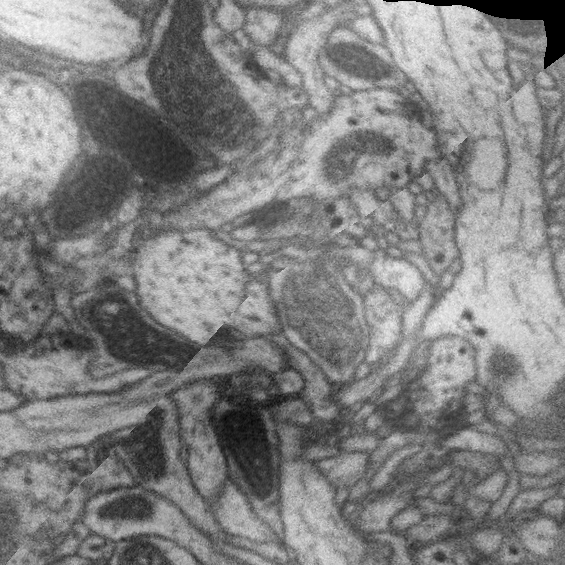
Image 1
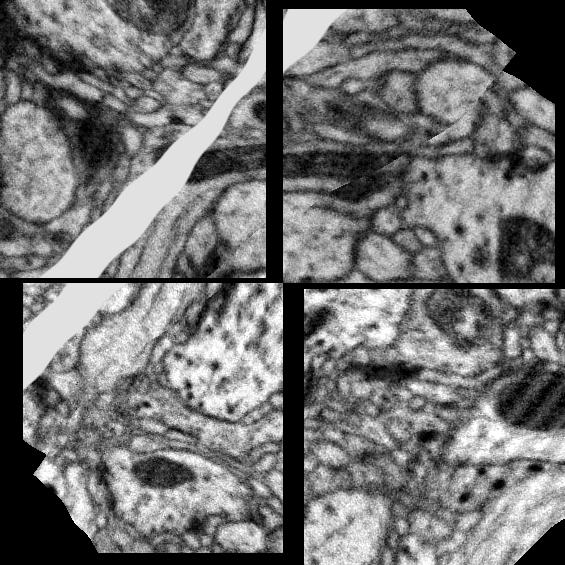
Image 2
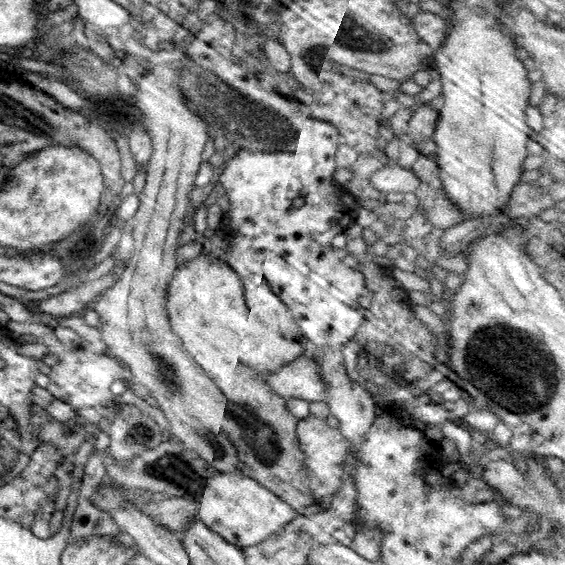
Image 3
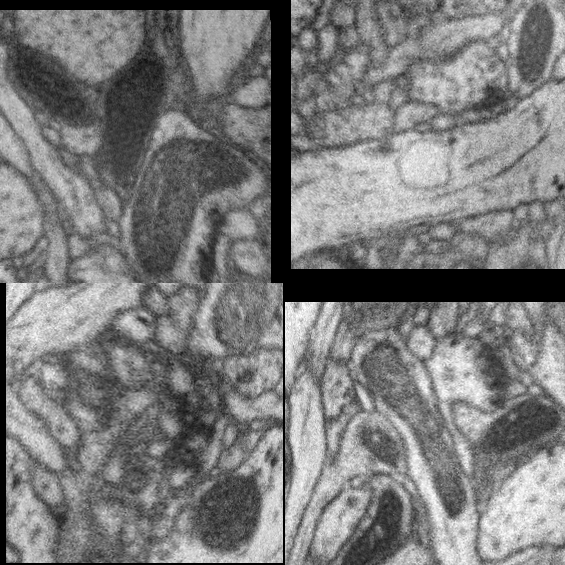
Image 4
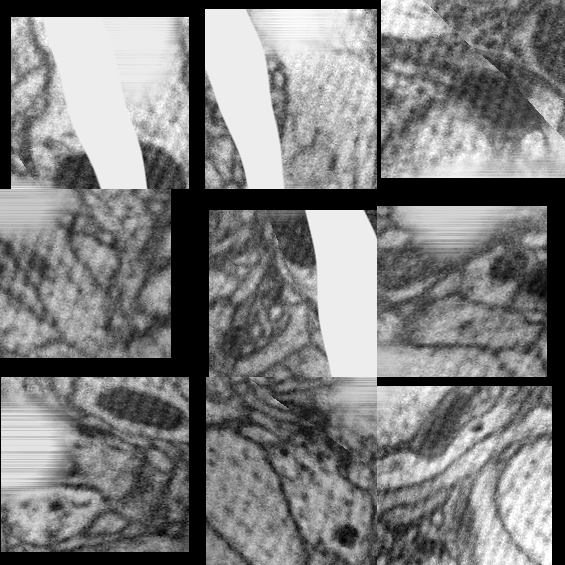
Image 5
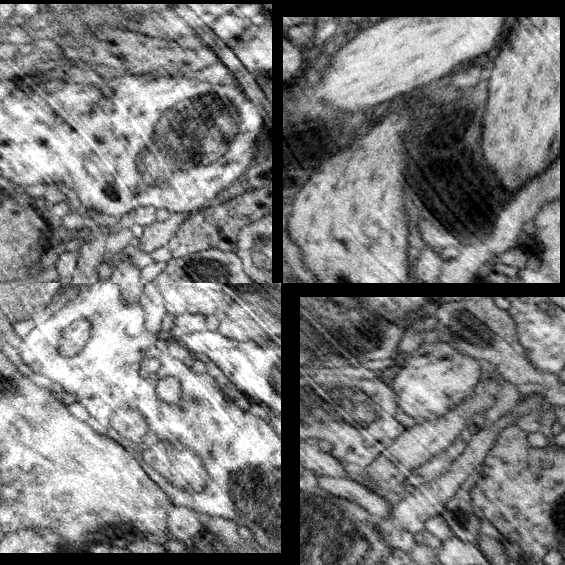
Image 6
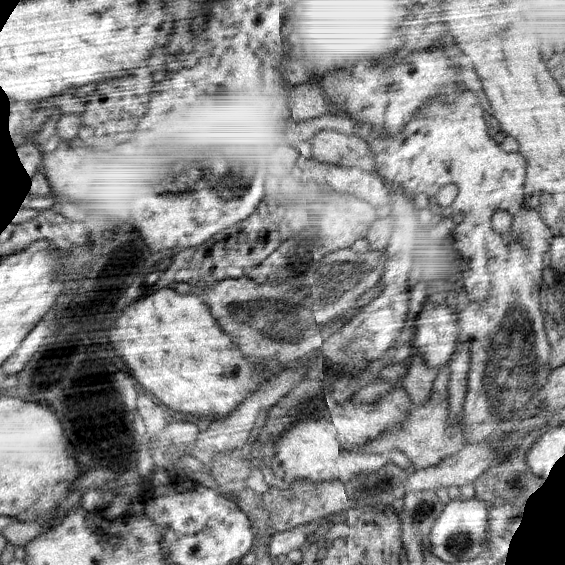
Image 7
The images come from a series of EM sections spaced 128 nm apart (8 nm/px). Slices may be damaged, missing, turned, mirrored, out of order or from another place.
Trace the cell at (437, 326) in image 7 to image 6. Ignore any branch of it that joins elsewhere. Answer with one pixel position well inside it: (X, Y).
(309, 457)

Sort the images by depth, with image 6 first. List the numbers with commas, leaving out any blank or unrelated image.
6, 7, 1, 4, 5, 3, 2

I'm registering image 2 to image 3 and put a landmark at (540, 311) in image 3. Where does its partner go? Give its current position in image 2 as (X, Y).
(511, 447)

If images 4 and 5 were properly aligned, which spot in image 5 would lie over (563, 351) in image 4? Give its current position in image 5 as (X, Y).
(407, 482)

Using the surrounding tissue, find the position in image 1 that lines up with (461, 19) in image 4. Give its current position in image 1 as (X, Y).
(322, 130)

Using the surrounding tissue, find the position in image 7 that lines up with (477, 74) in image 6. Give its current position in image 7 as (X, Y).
(4, 379)

